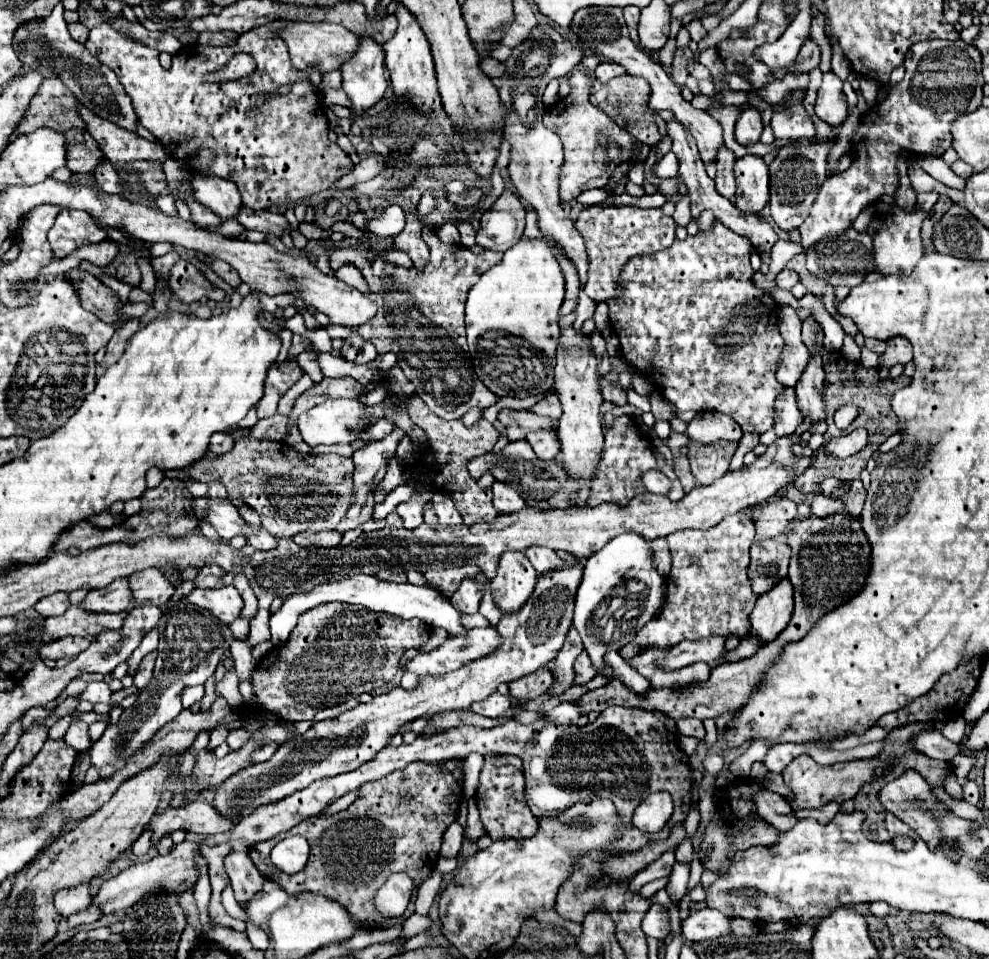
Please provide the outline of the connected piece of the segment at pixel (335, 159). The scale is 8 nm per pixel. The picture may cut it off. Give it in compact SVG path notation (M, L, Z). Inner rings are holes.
M272 21L262 27L256 27L238 37L236 45L230 47L210 47L210 45L186 45L172 57L172 67L162 69L158 61L158 51L150 49L142 43L130 41L124 35L118 35L108 23L100 23L90 31L86 41L86 49L102 63L108 65L124 85L126 93L132 99L132 107L136 109L136 117L142 127L146 127L166 149L166 153L188 165L190 173L200 175L216 175L220 179L234 181L242 195L242 203L250 209L268 209L270 205L288 205L302 201L314 193L326 191L332 187L336 179L350 173L354 169L352 159L328 139L328 119L324 115L324 105L316 93L316 89L308 83L306 71L296 71L290 65L286 43L276 37L278 27L286 27L290 21ZM236 53L248 53L256 59L258 67L250 77L240 81L226 83L204 83L204 75L208 71L224 67ZM288 85L290 91L280 95L280 87ZM198 149L210 149L214 153L214 161L210 167L194 165Z

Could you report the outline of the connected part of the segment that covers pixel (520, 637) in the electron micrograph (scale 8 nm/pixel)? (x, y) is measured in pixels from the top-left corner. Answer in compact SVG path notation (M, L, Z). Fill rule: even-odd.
M580 565L564 567L560 571L550 571L542 575L528 603L516 613L502 615L500 625L496 627L502 637L502 645L494 653L450 673L420 677L418 687L412 691L394 687L384 695L374 695L370 703L344 711L334 719L316 721L304 735L280 745L270 761L250 765L248 769L242 769L240 773L228 777L216 789L212 807L218 813L224 813L224 817L236 817L236 821L240 817L248 817L248 813L252 813L256 805L270 805L270 801L280 801L308 787L316 779L356 771L362 763L372 761L376 753L388 745L390 737L400 731L402 725L444 711L470 709L472 703L492 695L500 683L516 681L518 677L540 669L544 663L552 661L562 649L564 637L572 627L574 597L580 581Z

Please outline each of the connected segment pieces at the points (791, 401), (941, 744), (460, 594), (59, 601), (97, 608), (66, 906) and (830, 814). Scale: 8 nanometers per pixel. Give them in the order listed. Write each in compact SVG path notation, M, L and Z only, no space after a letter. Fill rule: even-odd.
M786 389L778 401L776 401L776 409L778 409L778 423L760 435L760 441L764 445L770 445L772 441L776 441L778 437L788 437L796 431L796 427L802 423L802 413L796 405L796 395L794 389Z
M924 731L916 735L916 741L912 743L920 753L932 757L932 759L942 759L942 761L952 761L956 753L960 753L960 747L948 739L944 739L942 733L938 731Z
M478 573L474 579L464 579L458 587L458 591L450 597L452 605L460 611L460 613L476 613L484 595L484 583L488 581L488 577L484 573Z
M54 593L54 595L48 595L44 599L40 599L34 609L38 615L42 617L52 617L52 615L62 615L66 613L70 601L68 601L68 595L66 593Z
M116 579L108 587L92 589L80 603L80 609L88 609L90 613L120 613L130 609L130 599L128 579Z
M90 883L76 885L76 887L70 887L70 889L62 889L62 891L58 891L56 897L54 897L56 909L62 913L64 919L66 919L68 915L74 915L74 913L78 913L78 911L88 909L90 901L92 901Z
M828 803L828 805L824 805L824 807L820 807L820 809L798 809L796 811L796 817L800 817L800 819L816 819L818 823L822 823L822 825L826 825L826 823L830 823L832 819L834 819L834 815L840 811L840 805L838 803Z

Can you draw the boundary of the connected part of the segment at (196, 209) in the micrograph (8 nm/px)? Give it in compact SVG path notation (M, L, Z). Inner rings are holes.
M188 197L188 205L190 205L190 211L192 211L192 221L196 221L198 225L208 227L208 225L220 225L222 223L220 217L216 217L212 211L208 211L200 203L196 203L194 197Z

